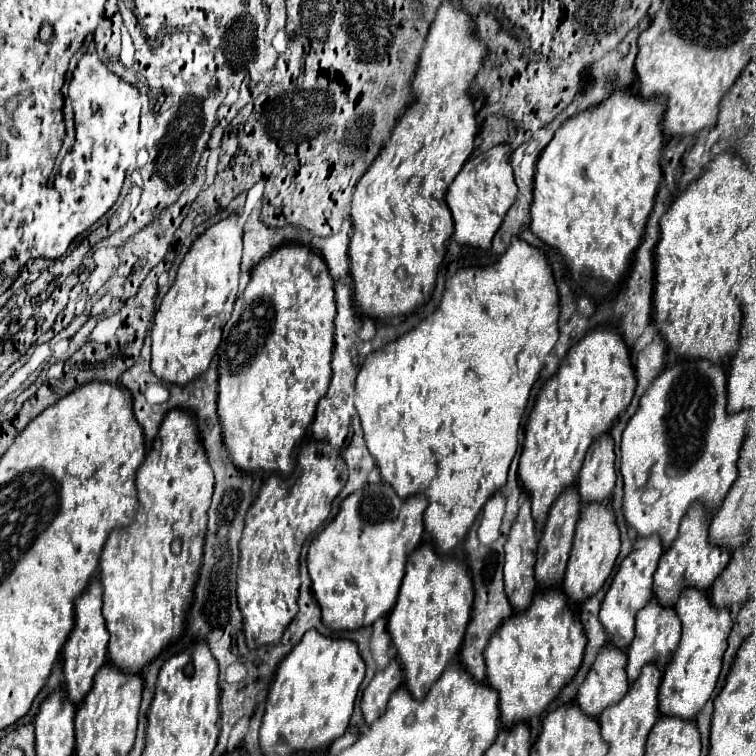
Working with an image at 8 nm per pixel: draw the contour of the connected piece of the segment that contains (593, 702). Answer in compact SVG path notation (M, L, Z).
M606 644L582 682L576 704L584 714L598 718L606 706L620 702L626 692L626 654L612 648L612 644Z

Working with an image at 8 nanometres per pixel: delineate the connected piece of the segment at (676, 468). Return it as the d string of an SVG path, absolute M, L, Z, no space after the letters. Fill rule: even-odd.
M678 360L676 364L664 368L660 376L652 382L648 392L640 398L640 408L630 418L622 434L622 458L620 472L624 478L624 504L622 512L626 522L636 528L638 536L658 534L662 542L672 544L682 516L690 504L700 502L708 516L712 516L722 500L726 498L730 486L738 478L736 460L740 446L746 438L746 424L749 411L740 416L730 416L724 412L726 404L726 376L720 366L708 364L708 360Z

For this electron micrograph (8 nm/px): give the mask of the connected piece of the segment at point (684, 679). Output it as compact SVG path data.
M684 592L674 608L682 622L682 640L674 652L670 664L662 672L662 682L658 690L658 710L664 716L680 716L694 720L702 706L708 702L716 680L722 670L722 656L726 652L726 640L732 630L732 618L728 610L718 610L708 604L706 592Z

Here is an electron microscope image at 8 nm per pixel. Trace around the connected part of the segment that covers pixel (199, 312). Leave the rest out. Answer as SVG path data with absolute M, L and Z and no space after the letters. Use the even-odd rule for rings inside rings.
M232 214L214 226L210 226L202 236L196 238L188 254L184 256L172 288L166 292L152 326L152 370L162 382L172 382L178 386L188 384L192 378L208 370L208 364L222 340L222 328L232 314L234 302L238 298L238 278L240 278L240 256L242 256L242 232L238 228L238 216Z

